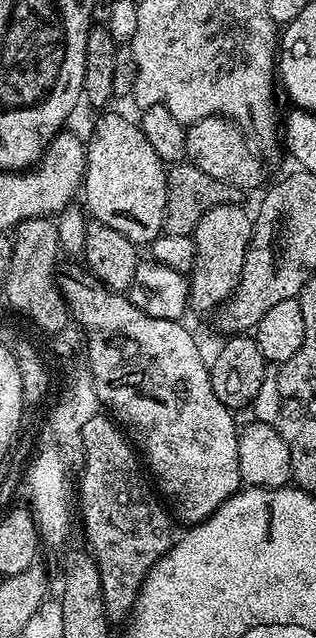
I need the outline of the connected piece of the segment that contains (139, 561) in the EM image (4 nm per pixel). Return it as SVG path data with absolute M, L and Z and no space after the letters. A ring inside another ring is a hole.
M98 414L88 419L82 432L85 465L81 468L81 492L79 488L79 524L85 527L85 540L89 543L87 552L98 566L106 614L113 622L121 619L124 621L132 613L147 574L155 566L155 562L159 562L159 558L168 554L175 539L175 531L169 525L170 513L151 487L150 481L149 484L145 481L146 473L143 471L142 461L130 437L124 436L121 431L122 425L112 415Z

